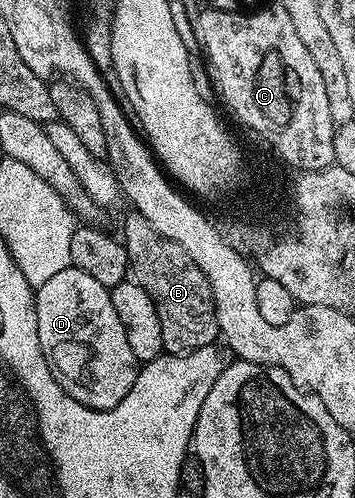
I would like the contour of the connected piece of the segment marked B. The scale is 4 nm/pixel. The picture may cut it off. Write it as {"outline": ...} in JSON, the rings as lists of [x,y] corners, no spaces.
{"outline":[[[129,212],[125,218],[123,241],[132,277],[140,282],[147,296],[151,296],[155,312],[159,312],[164,353],[189,354],[204,346],[214,345],[218,341],[219,331],[211,288],[191,256],[187,256],[179,244],[159,236],[159,232],[155,232],[155,228],[151,228],[147,220],[136,212]]]}

